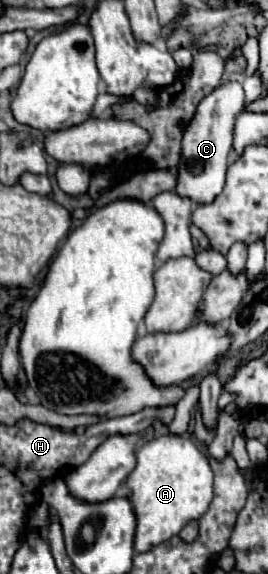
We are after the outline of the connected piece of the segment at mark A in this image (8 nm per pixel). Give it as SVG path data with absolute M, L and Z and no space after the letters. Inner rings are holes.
M169 434L145 442L139 448L137 466L127 478L127 486L133 508L137 510L135 550L147 552L177 536L187 522L199 520L207 512L213 500L213 470L209 456L201 452L195 440Z

